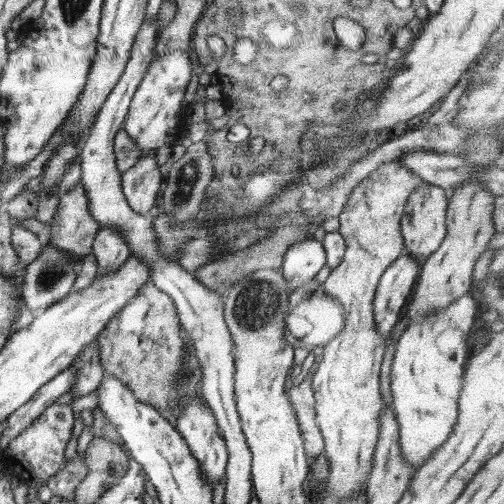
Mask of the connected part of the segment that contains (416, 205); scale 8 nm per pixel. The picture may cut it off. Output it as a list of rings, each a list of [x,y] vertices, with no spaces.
[[[428,182],[424,183],[426,183],[424,188],[420,186],[416,192],[410,194],[408,204],[406,204],[401,218],[404,253],[416,258],[420,263],[438,250],[438,246],[442,244],[442,240],[446,236],[446,214],[449,203],[449,193],[444,188],[434,186],[434,184],[429,184]]]

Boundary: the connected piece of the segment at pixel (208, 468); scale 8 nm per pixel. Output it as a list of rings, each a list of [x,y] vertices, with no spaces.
[[[192,398],[183,405],[182,411],[178,414],[178,423],[176,423],[176,430],[182,436],[186,442],[192,456],[200,462],[200,468],[202,468],[202,474],[206,476],[206,482],[214,487],[222,477],[225,476],[225,468],[228,460],[227,445],[222,436],[218,433],[219,428],[217,426],[216,416],[211,412],[208,406],[200,404],[200,400]]]

